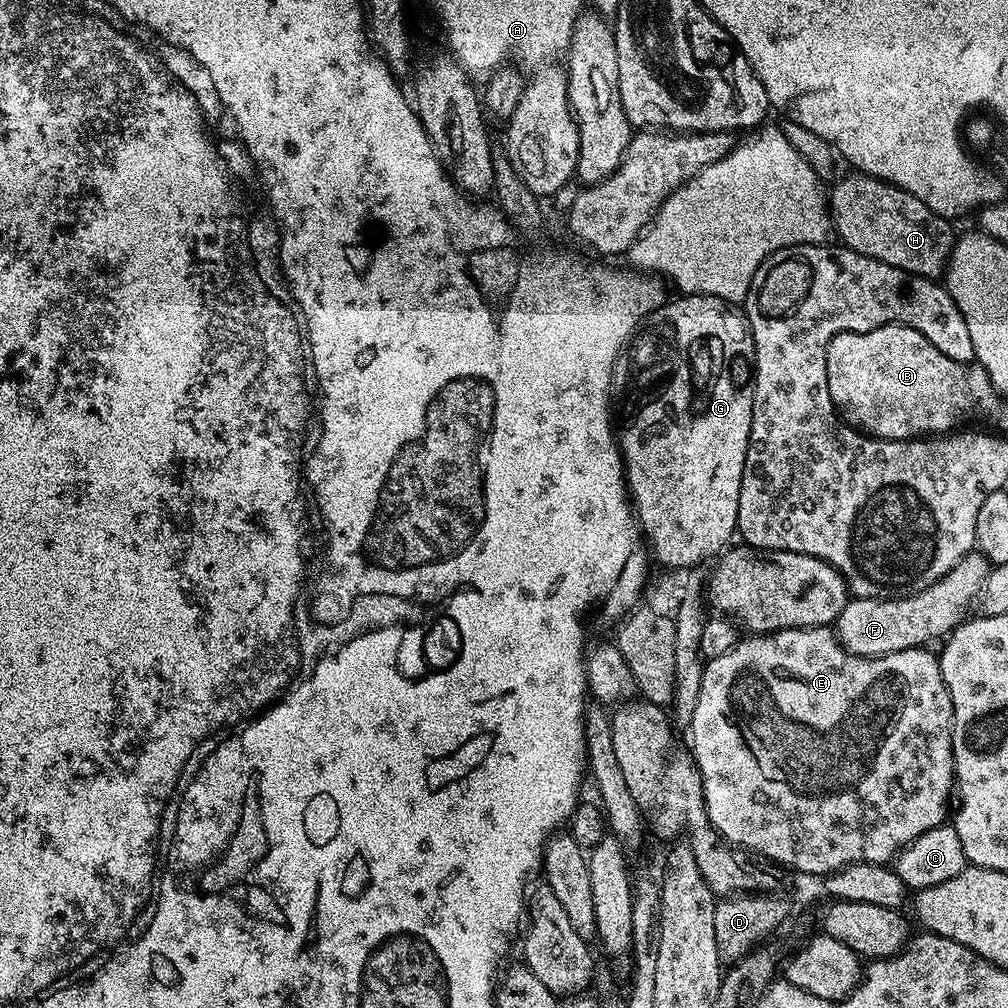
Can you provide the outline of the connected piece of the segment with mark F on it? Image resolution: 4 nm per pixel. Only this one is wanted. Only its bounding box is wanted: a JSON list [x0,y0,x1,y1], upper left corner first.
[836,550,989,656]

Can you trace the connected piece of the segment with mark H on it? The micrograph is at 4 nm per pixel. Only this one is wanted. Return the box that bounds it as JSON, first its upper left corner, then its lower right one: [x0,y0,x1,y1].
[827,174,956,281]

